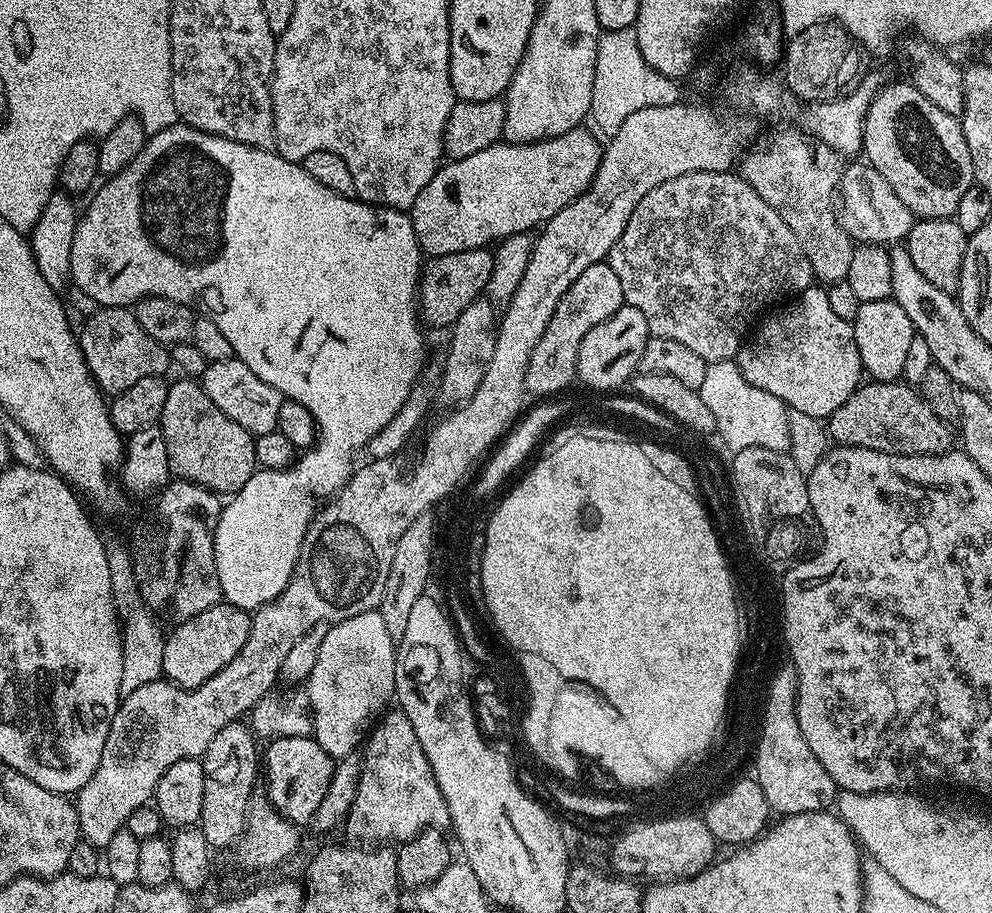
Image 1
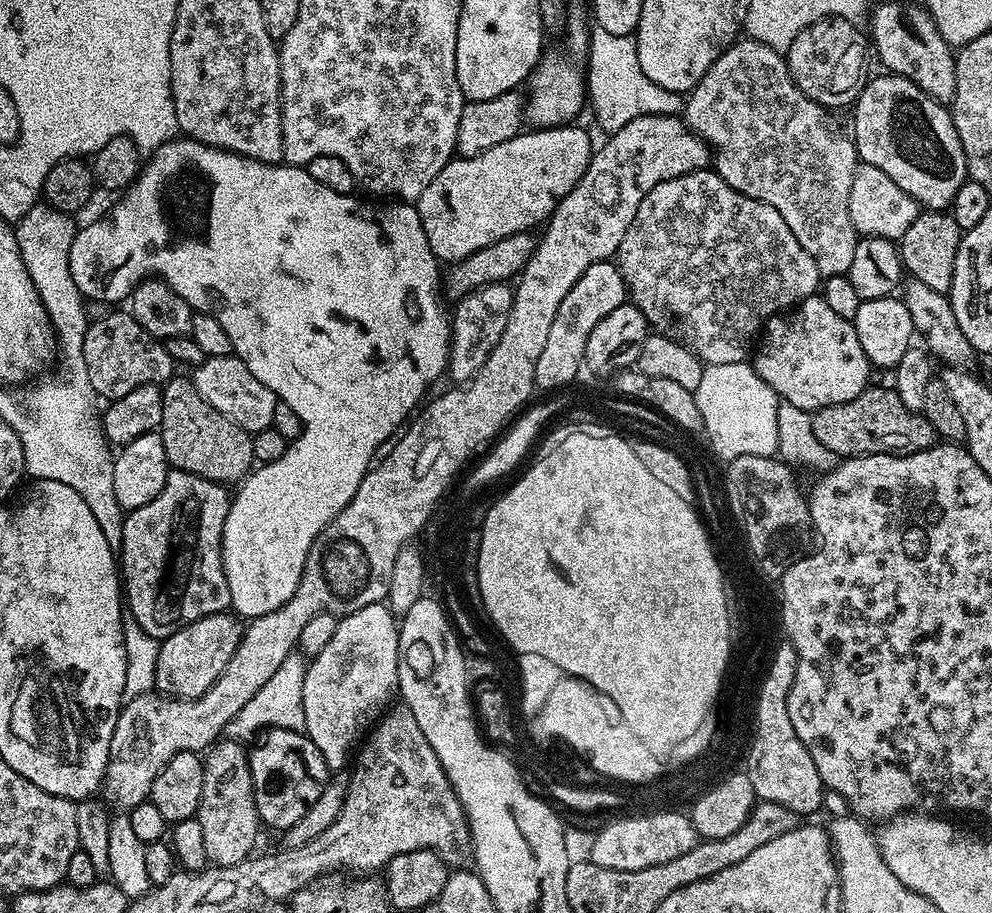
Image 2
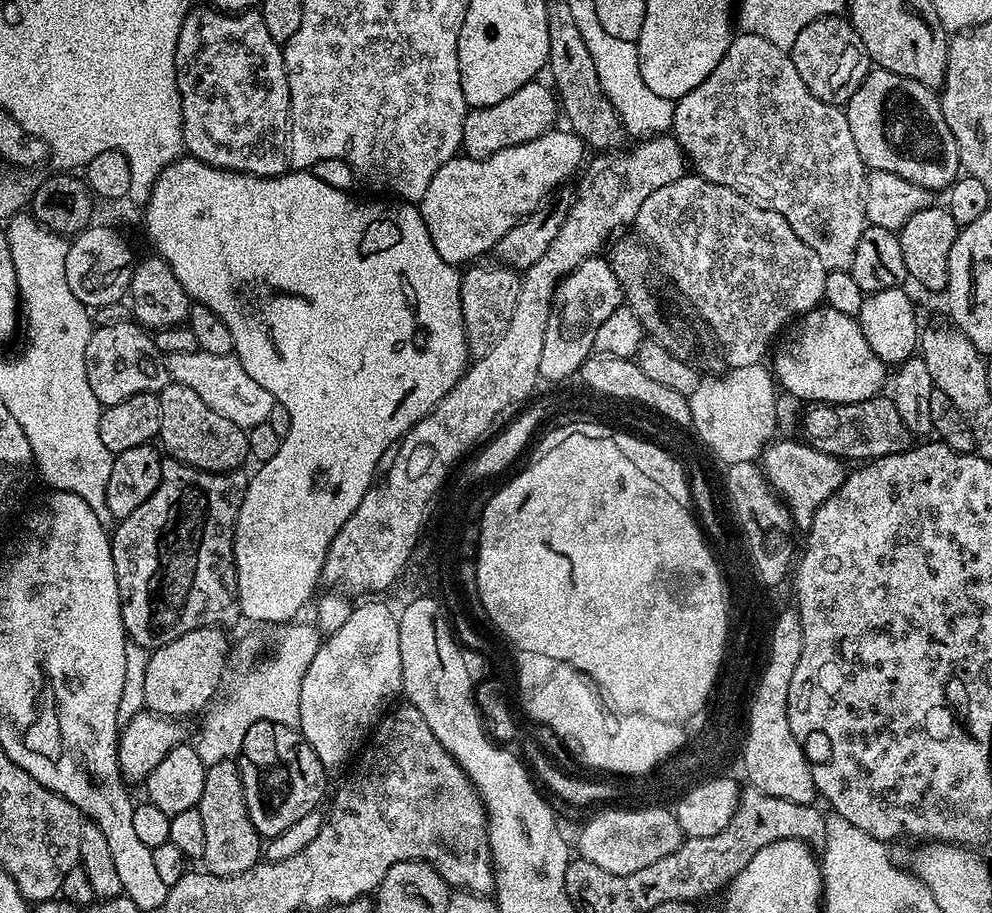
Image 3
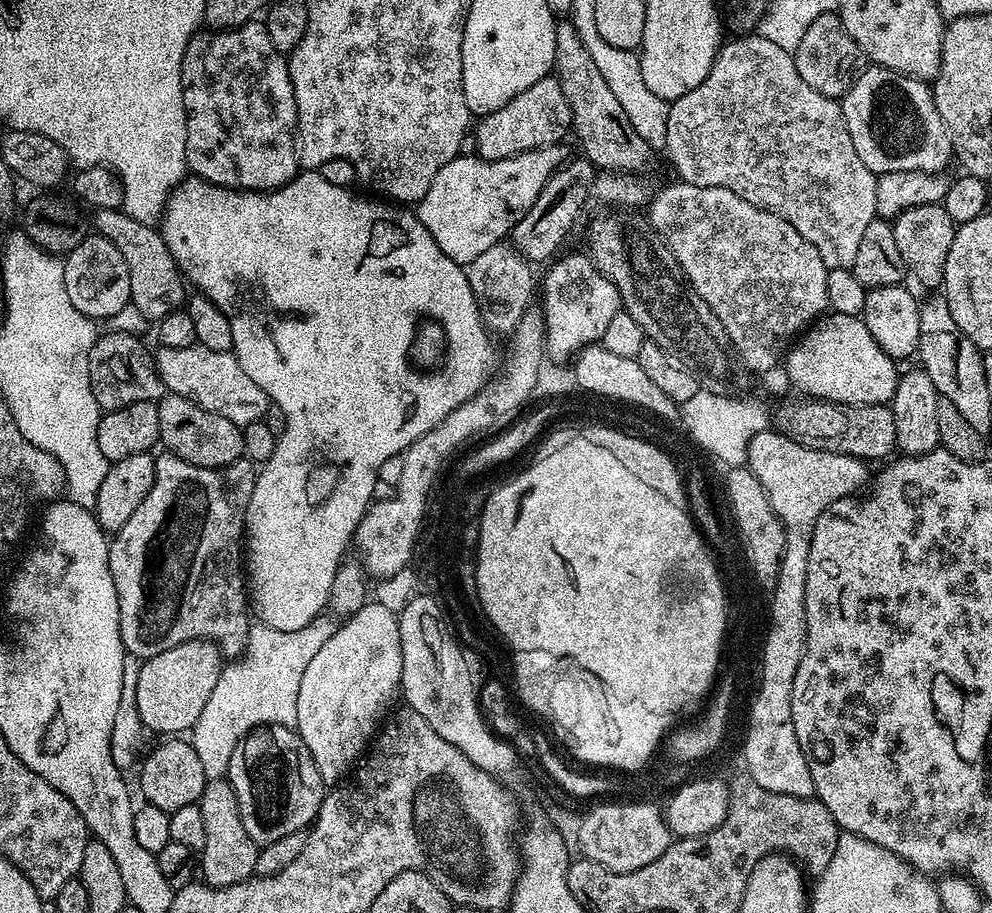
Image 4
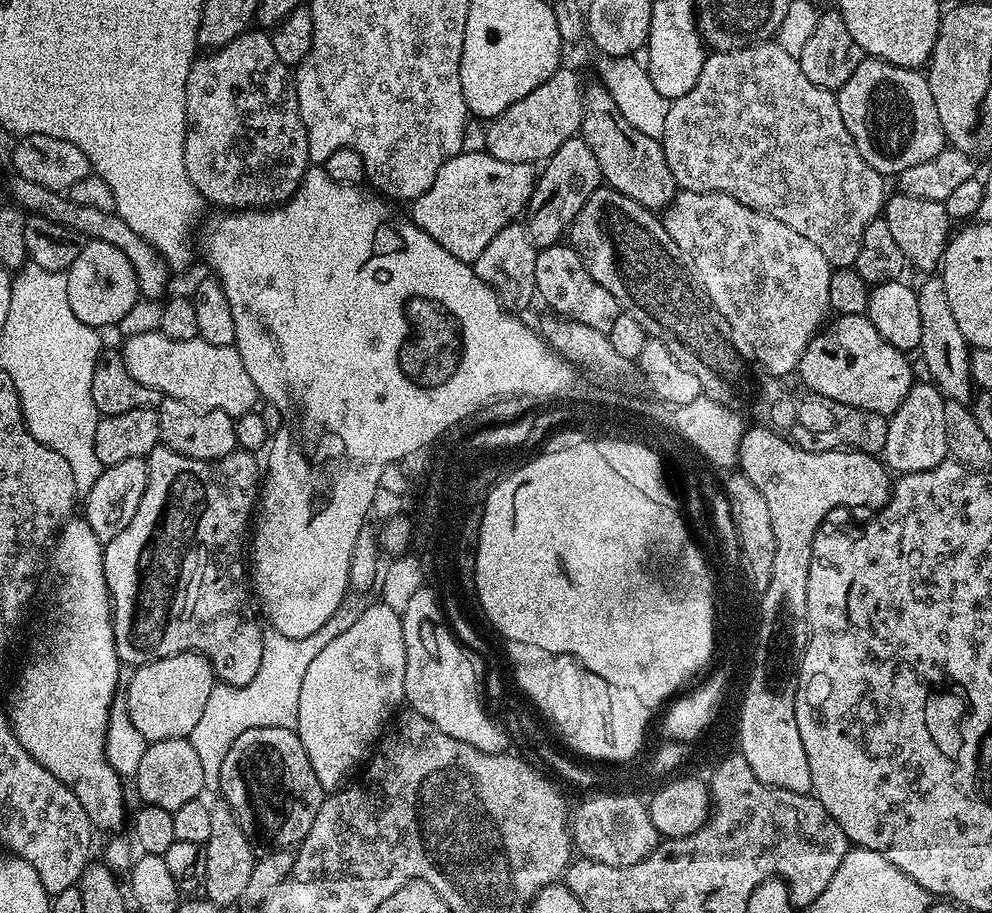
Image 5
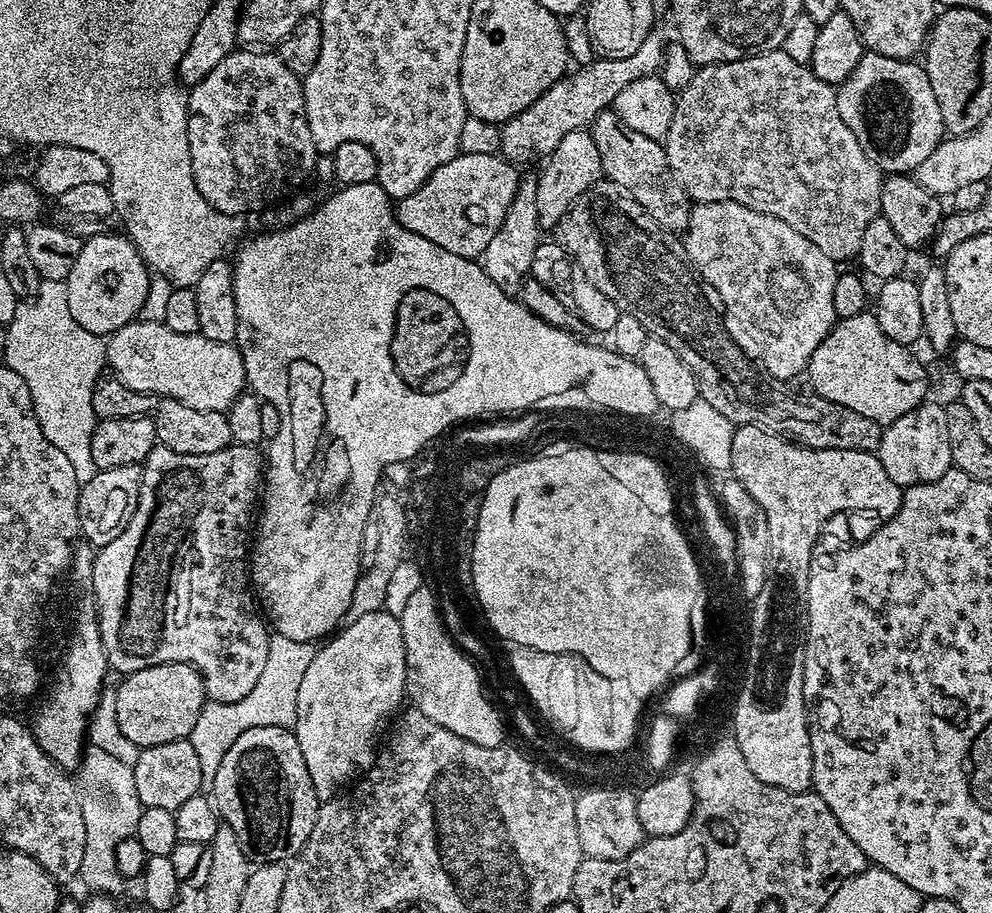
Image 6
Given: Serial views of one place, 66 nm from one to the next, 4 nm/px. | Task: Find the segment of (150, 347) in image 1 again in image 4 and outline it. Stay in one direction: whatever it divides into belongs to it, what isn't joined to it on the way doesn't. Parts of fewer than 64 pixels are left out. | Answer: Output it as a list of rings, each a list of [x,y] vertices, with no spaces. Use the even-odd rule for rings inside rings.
[[[108,332],[97,335],[94,346],[90,350],[90,386],[94,390],[94,398],[104,412],[113,412],[122,406],[130,406],[130,402],[159,402],[166,394],[162,378],[156,372],[153,353],[136,336],[128,332]]]

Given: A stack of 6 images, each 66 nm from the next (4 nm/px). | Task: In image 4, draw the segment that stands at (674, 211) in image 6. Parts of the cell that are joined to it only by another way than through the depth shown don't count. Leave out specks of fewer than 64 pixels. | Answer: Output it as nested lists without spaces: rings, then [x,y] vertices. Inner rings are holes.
[[[569,19],[557,21],[555,28],[554,74],[562,86],[572,114],[572,132],[580,140],[585,159],[601,171],[621,174],[638,174],[644,169],[652,155],[652,149],[644,138],[638,136],[618,98],[610,91],[606,78],[599,73],[594,58],[578,37],[577,28]]]

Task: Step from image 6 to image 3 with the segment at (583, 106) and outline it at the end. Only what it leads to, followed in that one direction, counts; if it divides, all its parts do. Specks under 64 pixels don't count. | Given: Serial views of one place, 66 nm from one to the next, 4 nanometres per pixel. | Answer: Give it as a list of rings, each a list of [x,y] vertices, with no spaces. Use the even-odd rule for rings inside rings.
[[[540,83],[522,86],[522,90],[514,90],[510,98],[502,98],[502,102],[494,102],[494,106],[469,110],[462,126],[463,155],[470,160],[485,160],[490,154],[498,154],[498,150],[530,142],[543,132],[553,131],[556,114],[558,118],[557,93],[548,84]]]

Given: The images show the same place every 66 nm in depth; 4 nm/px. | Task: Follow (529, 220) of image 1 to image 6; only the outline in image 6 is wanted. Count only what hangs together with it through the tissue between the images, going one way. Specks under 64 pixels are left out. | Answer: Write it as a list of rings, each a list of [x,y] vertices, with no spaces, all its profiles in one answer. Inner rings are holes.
[[[469,152],[457,154],[450,162],[446,162],[446,166],[438,166],[438,170],[434,170],[434,174],[430,174],[428,181],[417,192],[410,194],[405,200],[399,201],[395,205],[396,218],[402,226],[406,226],[406,230],[410,230],[414,234],[422,234],[422,238],[430,238],[430,242],[434,242],[434,246],[442,246],[442,250],[450,250],[450,254],[458,254],[467,260],[476,260],[483,257],[486,246],[490,246],[490,238],[494,238],[498,226],[502,226],[502,218],[506,218],[506,210],[510,210],[510,202],[514,202],[514,194],[522,179],[521,173],[516,172],[519,172],[517,165],[499,154],[470,154]]]

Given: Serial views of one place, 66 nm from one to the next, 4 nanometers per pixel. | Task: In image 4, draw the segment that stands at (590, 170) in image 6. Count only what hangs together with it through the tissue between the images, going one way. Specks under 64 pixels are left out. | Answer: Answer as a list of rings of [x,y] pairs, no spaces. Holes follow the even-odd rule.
[[[565,159],[563,165],[557,168],[556,173],[542,186],[542,194],[538,194],[534,206],[530,206],[528,213],[513,226],[510,233],[511,243],[515,244],[516,249],[533,265],[543,265],[561,251],[559,248],[571,234],[584,203],[590,200],[592,182],[597,175],[597,167],[588,159]]]

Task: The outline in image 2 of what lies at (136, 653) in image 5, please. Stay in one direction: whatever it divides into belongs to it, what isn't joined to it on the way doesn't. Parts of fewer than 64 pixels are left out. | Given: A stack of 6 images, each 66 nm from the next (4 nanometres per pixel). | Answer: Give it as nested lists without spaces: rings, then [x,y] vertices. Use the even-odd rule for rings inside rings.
[[[169,471],[166,478],[166,486],[146,506],[135,508],[132,512],[127,513],[122,526],[122,548],[118,555],[118,573],[122,581],[122,596],[126,601],[127,611],[134,619],[137,620],[138,626],[156,641],[165,640],[170,634],[174,634],[182,626],[190,622],[198,622],[198,618],[206,618],[210,614],[219,612],[228,612],[230,608],[230,586],[226,582],[226,570],[222,562],[222,530],[226,522],[226,514],[232,505],[232,496],[225,485],[202,478],[198,474],[189,472]]]

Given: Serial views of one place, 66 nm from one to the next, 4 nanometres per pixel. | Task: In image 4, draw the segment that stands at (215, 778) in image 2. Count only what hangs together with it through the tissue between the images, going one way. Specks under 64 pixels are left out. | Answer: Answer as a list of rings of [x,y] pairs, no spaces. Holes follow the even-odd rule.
[[[208,780],[199,801],[205,823],[206,844],[200,853],[205,883],[215,888],[225,888],[251,879],[255,875],[259,847],[242,826],[237,795],[228,780]]]

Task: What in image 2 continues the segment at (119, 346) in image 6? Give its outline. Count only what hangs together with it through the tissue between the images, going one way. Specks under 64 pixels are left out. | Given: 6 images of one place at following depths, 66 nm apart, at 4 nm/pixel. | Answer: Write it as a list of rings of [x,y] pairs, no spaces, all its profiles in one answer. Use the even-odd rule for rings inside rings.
[[[235,354],[207,357],[191,369],[190,379],[198,394],[202,394],[202,398],[206,398],[206,402],[210,402],[218,414],[230,418],[230,422],[242,426],[242,430],[255,434],[272,426],[274,406],[278,402],[276,395],[262,386],[262,382],[258,382],[258,378],[246,370],[244,363]]]

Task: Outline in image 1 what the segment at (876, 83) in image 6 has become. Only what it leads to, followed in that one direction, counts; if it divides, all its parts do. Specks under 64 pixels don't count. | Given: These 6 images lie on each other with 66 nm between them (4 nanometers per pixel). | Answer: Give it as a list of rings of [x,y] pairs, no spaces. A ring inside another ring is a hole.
[[[910,82],[885,83],[870,102],[862,156],[890,182],[890,190],[910,206],[913,217],[922,220],[955,217],[962,194],[974,186],[970,146],[966,146],[959,119],[938,110],[930,98],[922,98]]]

